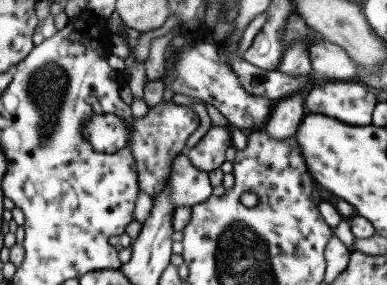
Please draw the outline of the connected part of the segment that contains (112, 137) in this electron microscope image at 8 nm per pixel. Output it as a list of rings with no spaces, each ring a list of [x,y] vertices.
[[[161,101],[147,108],[146,115],[126,120],[112,114],[96,114],[83,125],[88,144],[97,153],[114,155],[116,151],[128,147],[136,169],[137,187],[151,199],[164,189],[164,183],[170,174],[171,162],[181,154],[188,137],[198,127],[199,120],[188,106],[176,106],[171,101]]]

